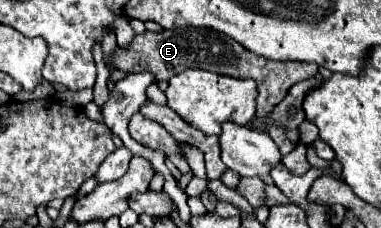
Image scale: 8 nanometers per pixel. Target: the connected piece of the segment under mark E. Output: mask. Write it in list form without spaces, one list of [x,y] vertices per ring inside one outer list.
[[[202,27],[144,31],[140,35],[134,35],[134,39],[128,47],[116,47],[114,53],[110,55],[110,63],[114,65],[114,69],[120,69],[124,75],[150,71],[156,77],[156,81],[170,81],[174,75],[182,73],[184,69],[192,69],[192,67],[214,71],[220,75],[238,77],[238,79],[254,79],[256,87],[258,87],[256,117],[260,117],[260,119],[268,117],[272,107],[284,99],[286,91],[294,83],[310,79],[318,71],[318,65],[314,65],[314,63],[268,61],[260,55],[254,55],[252,51],[248,51],[246,47],[236,43],[232,37],[222,35],[214,29],[202,29]]]

